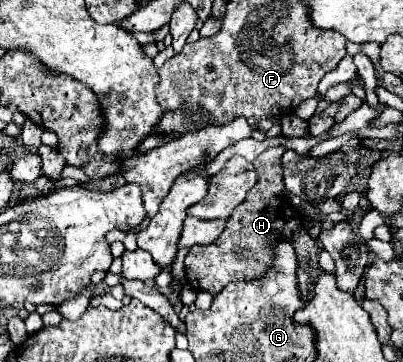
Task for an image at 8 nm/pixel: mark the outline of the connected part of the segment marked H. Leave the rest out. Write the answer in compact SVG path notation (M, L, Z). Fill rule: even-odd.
M268 148L268 150L264 150L264 152L262 152L262 154L260 154L260 156L258 156L258 158L256 158L256 160L254 160L254 166L256 166L256 172L258 172L258 184L256 184L256 186L254 186L254 188L252 188L252 190L250 190L250 194L248 194L248 198L246 198L246 200L244 200L244 202L242 202L242 204L240 204L240 206L238 206L238 208L236 208L236 210L234 210L234 212L232 212L232 216L230 216L230 218L228 218L228 224L226 224L226 230L224 230L224 232L222 232L222 234L220 234L220 236L218 236L218 238L216 238L216 242L212 242L212 244L206 244L206 246L192 246L192 248L190 248L190 252L188 252L188 256L186 256L186 280L188 280L188 282L190 282L190 286L192 286L192 288L194 288L194 290L204 290L204 292L210 292L210 294L212 294L212 296L216 296L216 294L218 294L218 292L222 292L222 290L224 290L224 286L226 286L226 284L228 284L228 282L248 282L248 280L258 280L258 278L262 278L262 276L264 276L264 274L266 274L266 270L268 270L268 266L270 266L270 268L272 268L272 266L274 266L274 264L272 264L272 262L274 262L274 246L276 246L276 244L278 244L278 242L280 242L280 240L286 240L286 242L290 242L290 244L292 244L292 246L294 246L294 250L296 250L296 258L298 258L298 270L296 270L296 276L298 276L298 290L300 290L300 298L302 298L302 300L304 300L304 302L308 302L308 298L312 298L312 292L310 292L310 290L308 290L308 286L310 286L310 284L312 284L312 280L314 280L314 278L316 278L316 268L320 268L320 264L318 264L318 256L320 256L320 250L322 250L322 242L320 242L320 240L318 240L318 238L312 238L312 236L310 236L310 234L308 234L308 232L306 232L306 228L304 228L304 220L306 220L306 218L304 218L304 216L302 216L302 214L300 214L300 212L298 212L298 208L296 208L296 206L292 206L292 204L290 204L290 202L288 202L288 200L286 200L286 192L284 192L284 174L282 174L282 154L284 154L284 150L272 150L272 148ZM300 262L302 262L302 264L308 264L308 266L310 266L310 268L312 268L312 270L314 270L314 278L312 278L312 276L310 276L310 274L308 274L308 272L304 272L304 270L302 270L302 268L300 268Z

